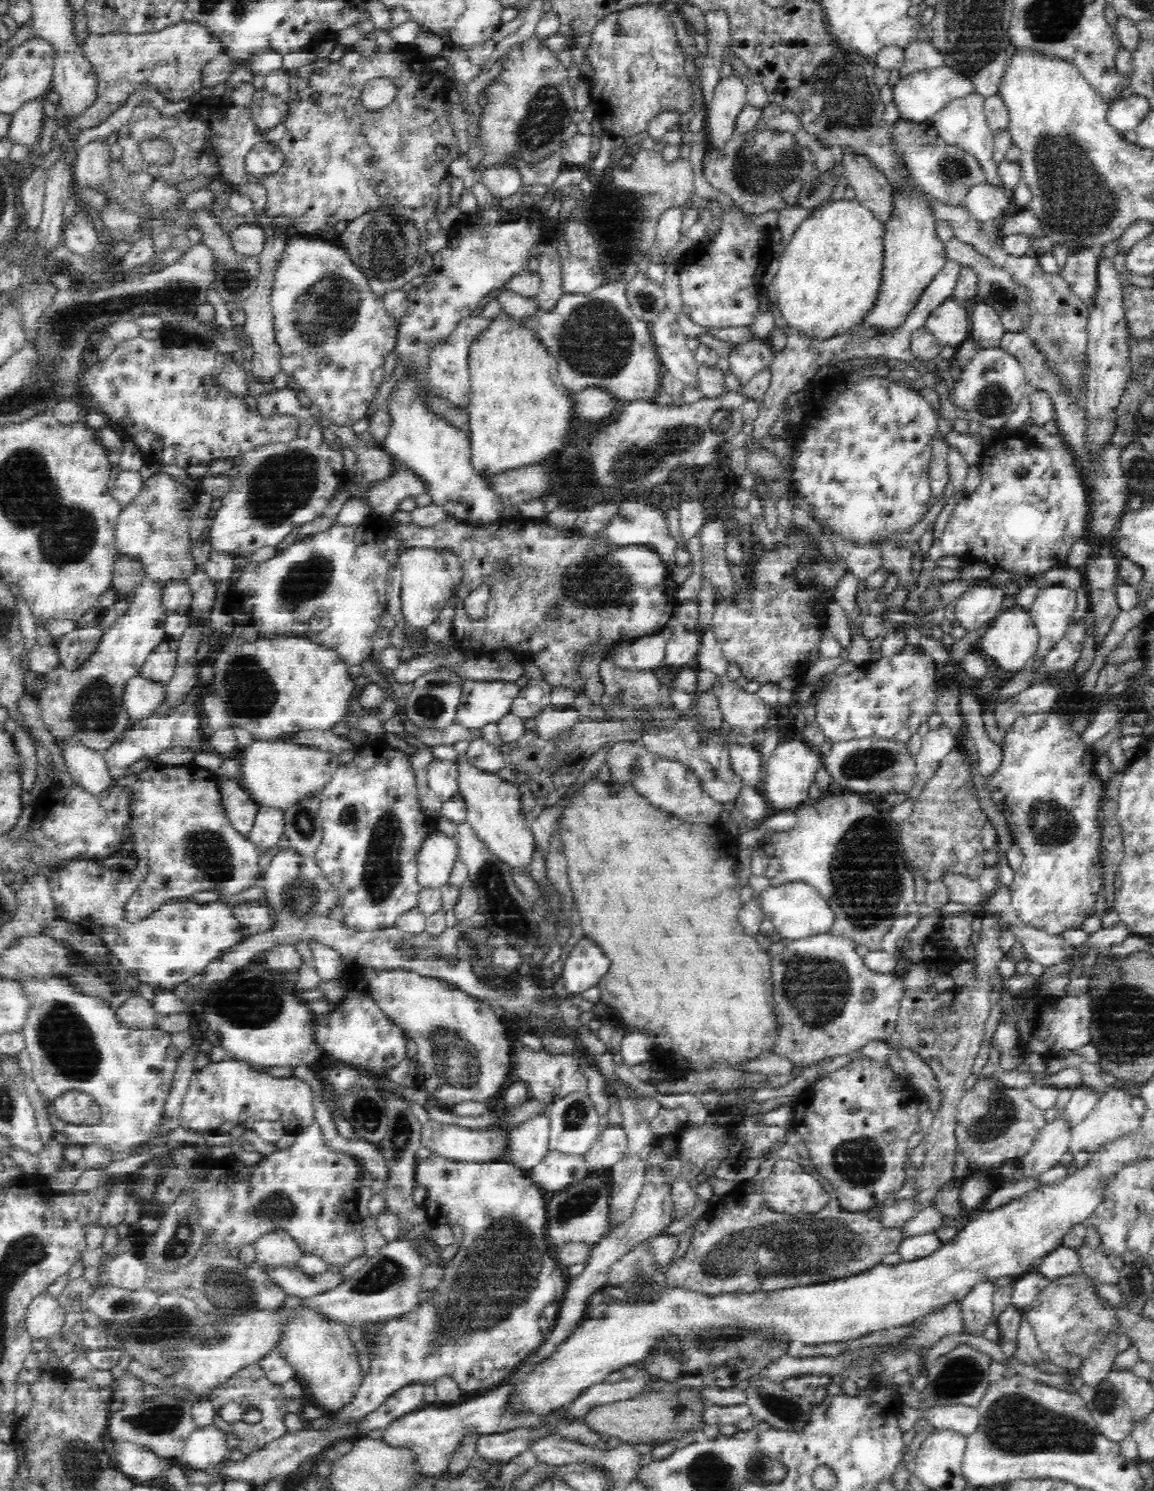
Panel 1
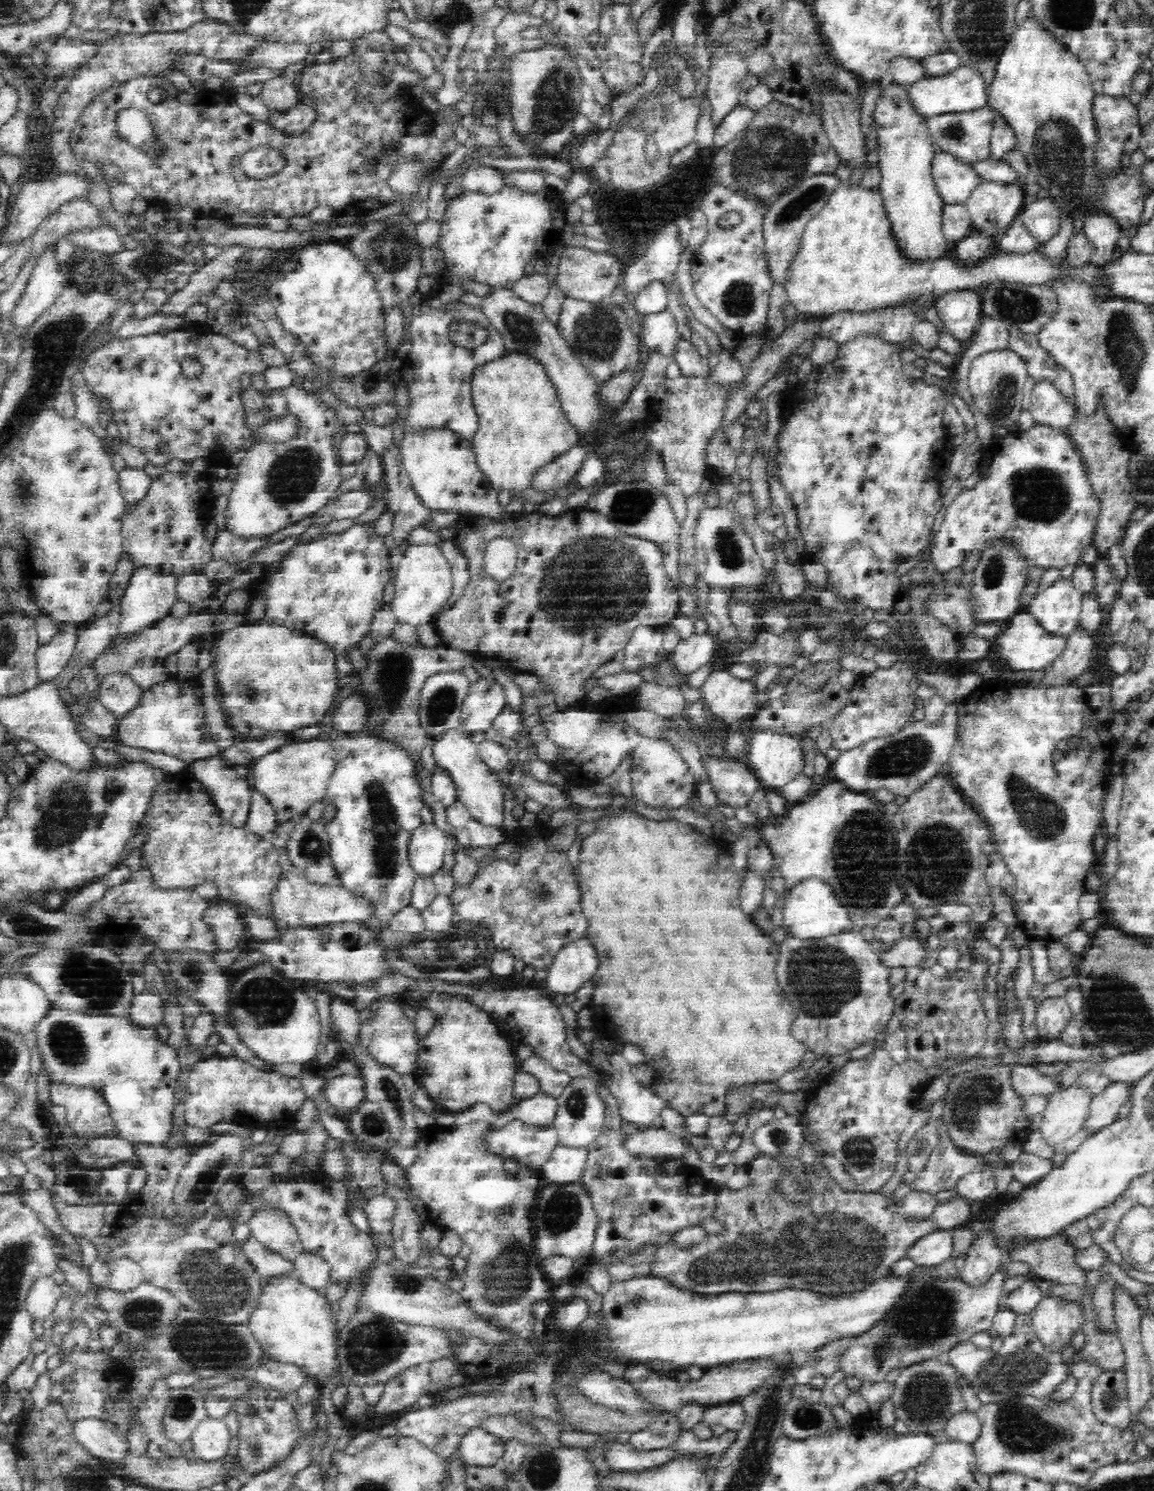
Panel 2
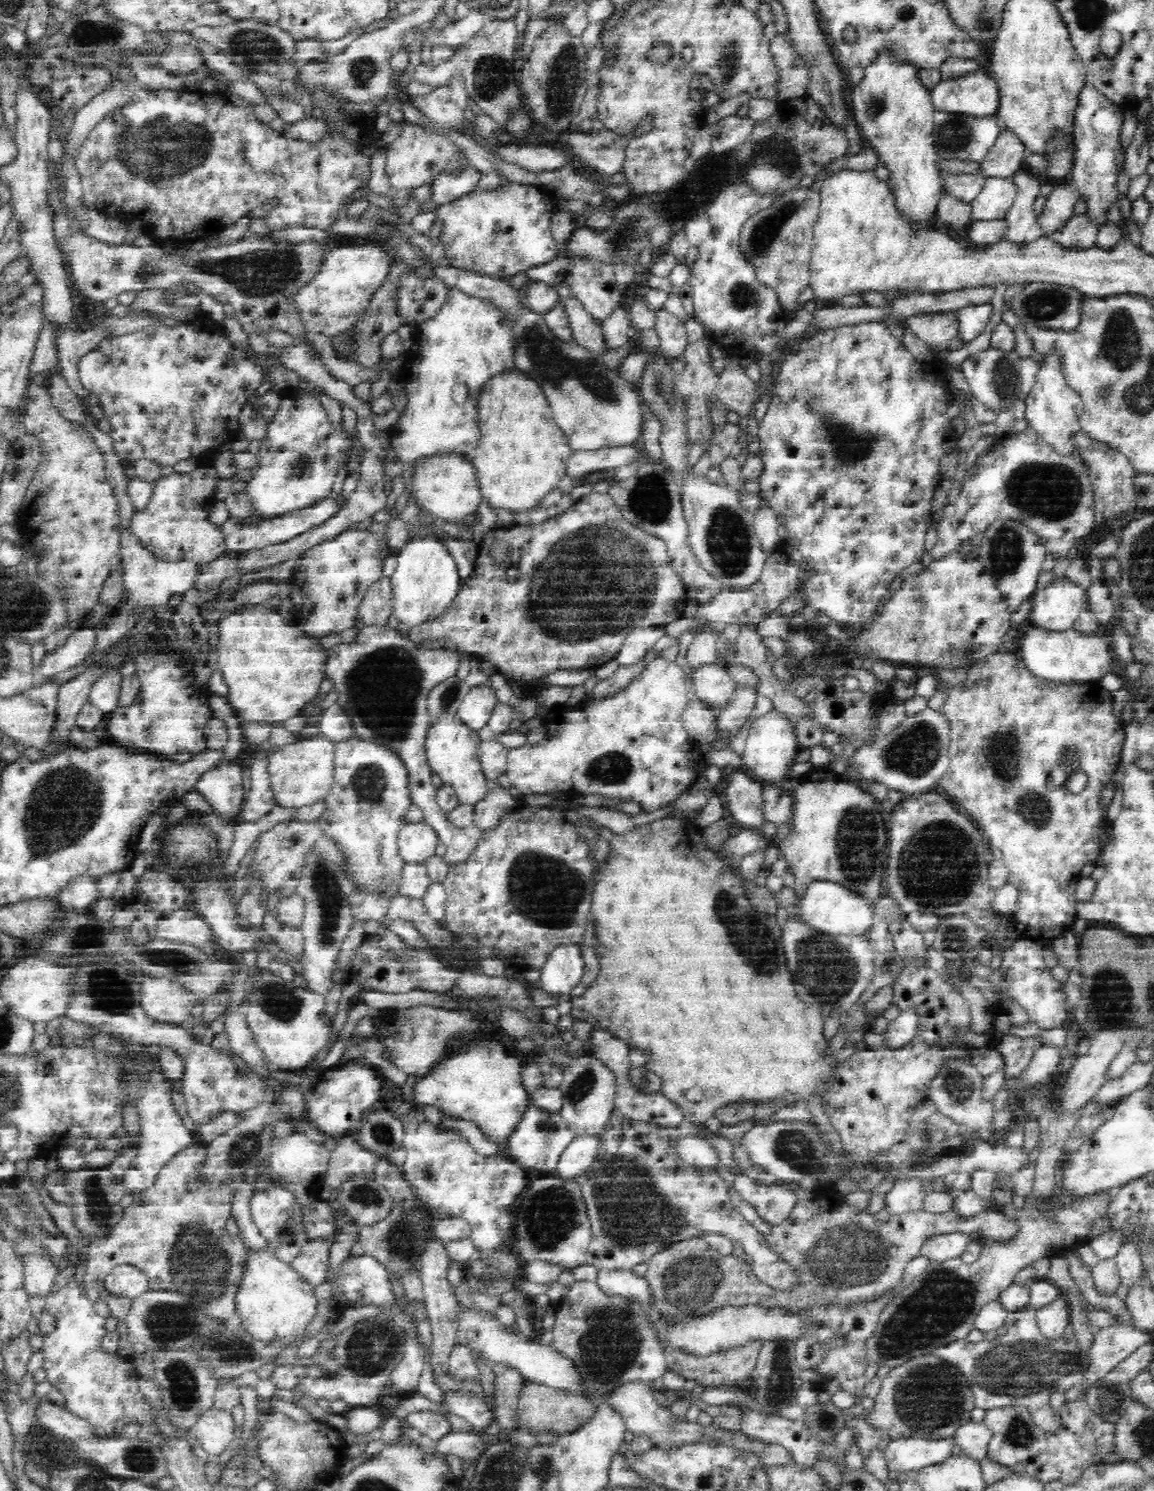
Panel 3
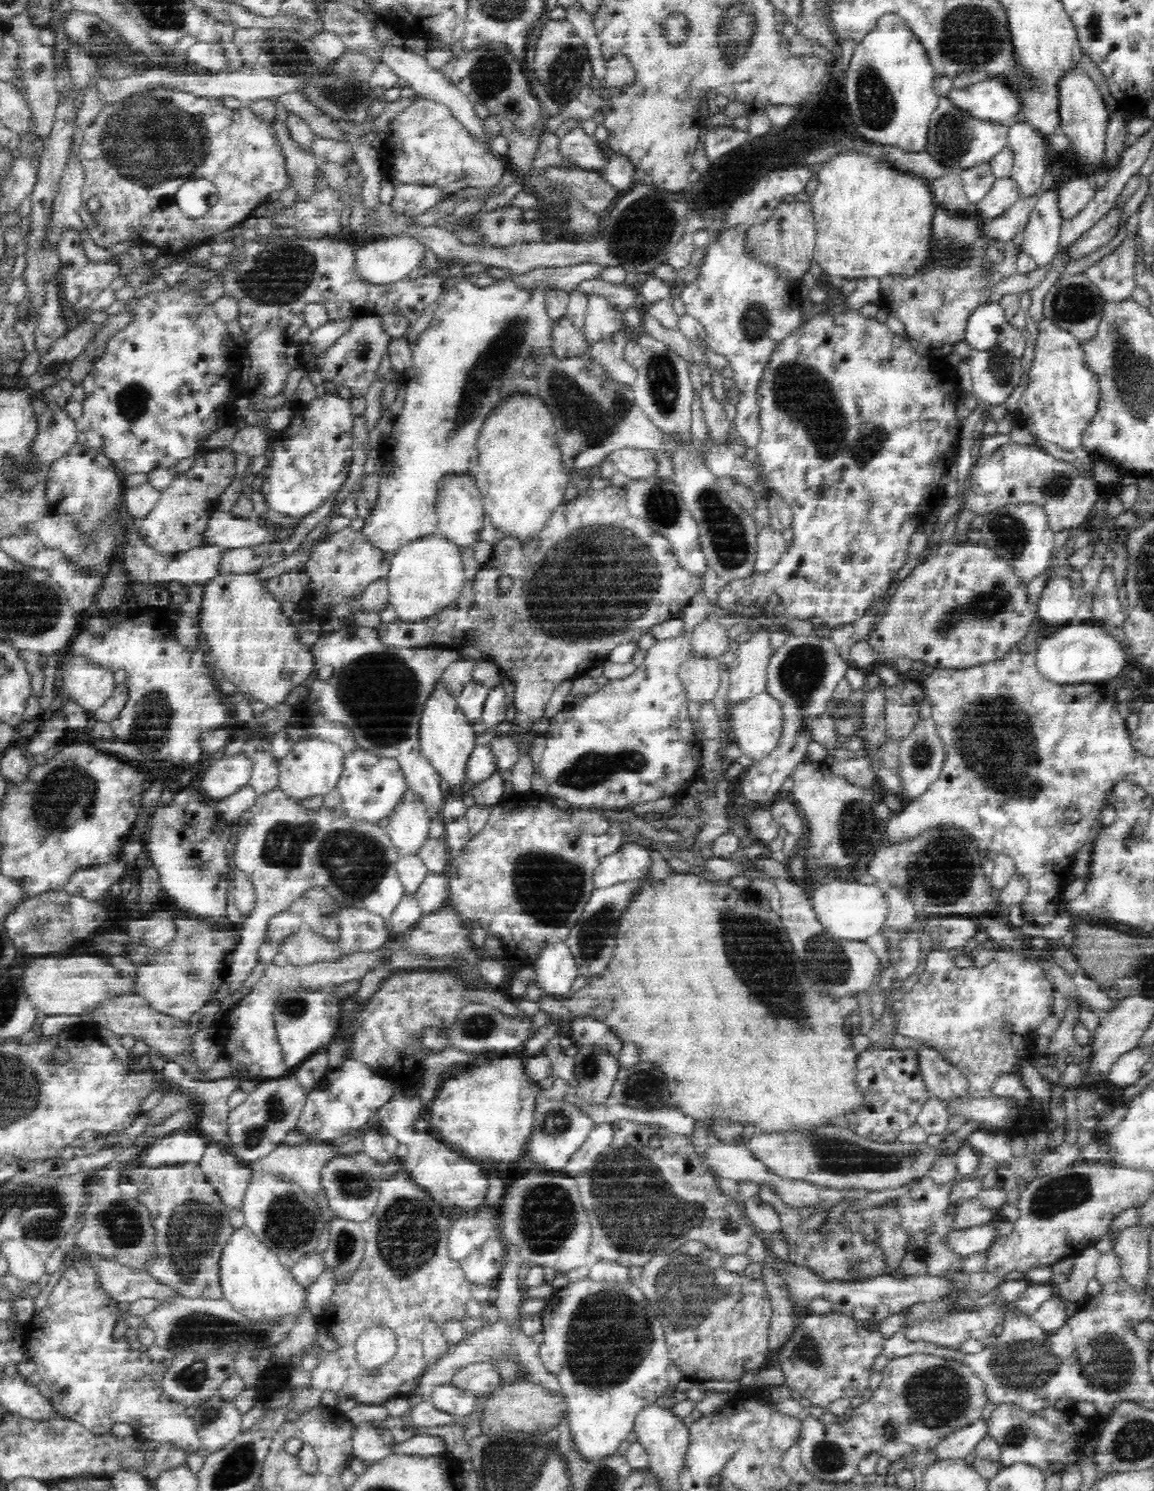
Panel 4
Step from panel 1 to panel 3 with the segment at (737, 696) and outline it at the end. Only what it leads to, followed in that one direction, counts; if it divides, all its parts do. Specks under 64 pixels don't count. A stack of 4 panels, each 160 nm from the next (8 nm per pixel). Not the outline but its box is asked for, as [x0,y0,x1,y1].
[688,662,735,711]

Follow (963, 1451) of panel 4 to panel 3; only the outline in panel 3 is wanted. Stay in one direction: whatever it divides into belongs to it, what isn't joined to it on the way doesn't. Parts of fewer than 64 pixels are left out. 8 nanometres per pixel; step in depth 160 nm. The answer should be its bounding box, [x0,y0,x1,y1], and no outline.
[885,1436,958,1472]

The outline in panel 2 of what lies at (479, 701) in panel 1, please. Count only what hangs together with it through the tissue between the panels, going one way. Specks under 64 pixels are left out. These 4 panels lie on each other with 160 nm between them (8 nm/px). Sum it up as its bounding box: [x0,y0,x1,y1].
[459,678,506,733]

